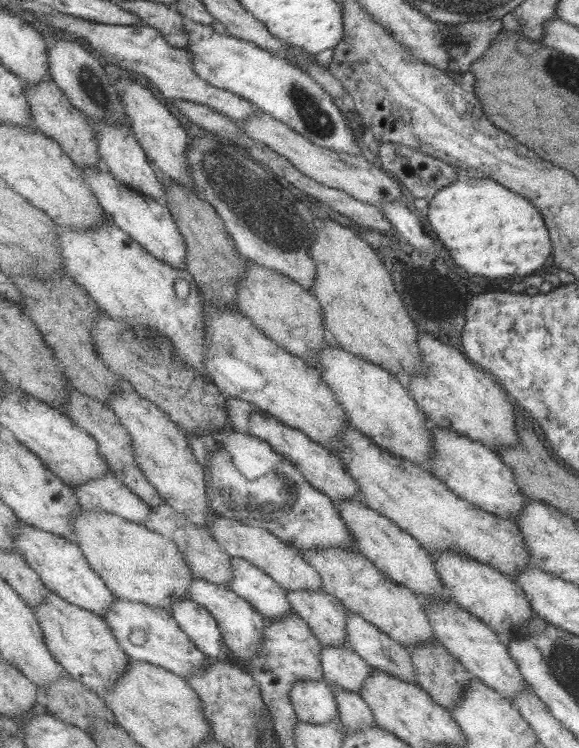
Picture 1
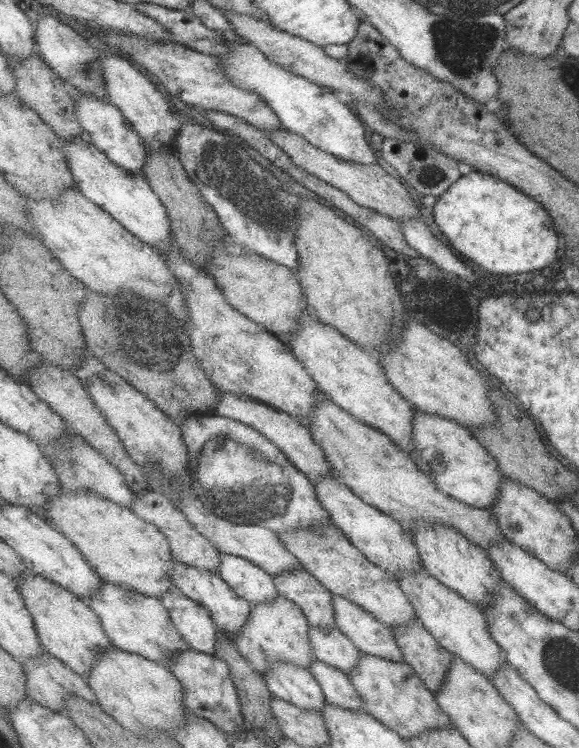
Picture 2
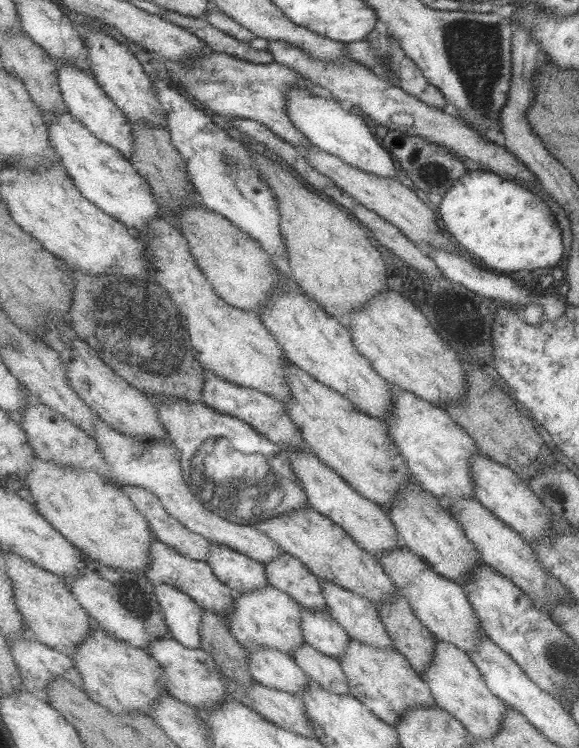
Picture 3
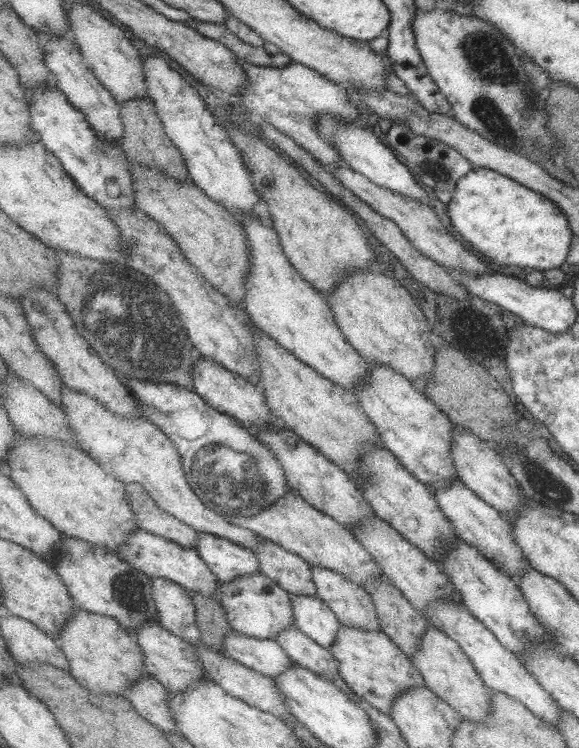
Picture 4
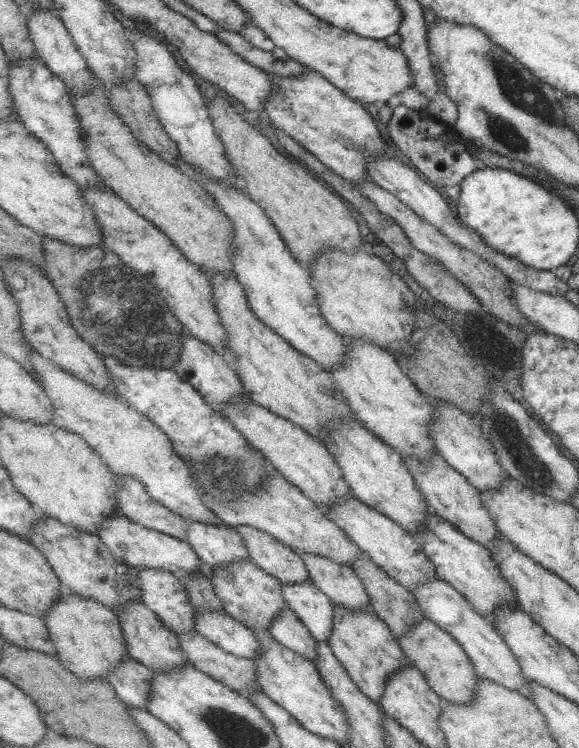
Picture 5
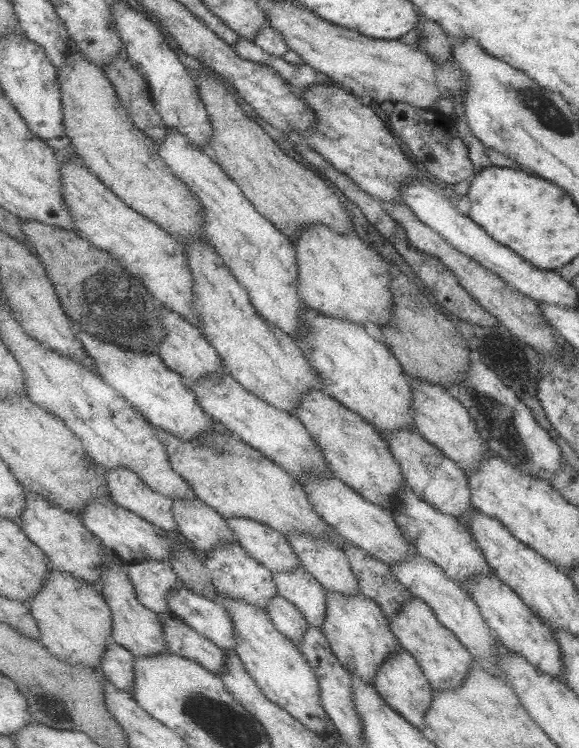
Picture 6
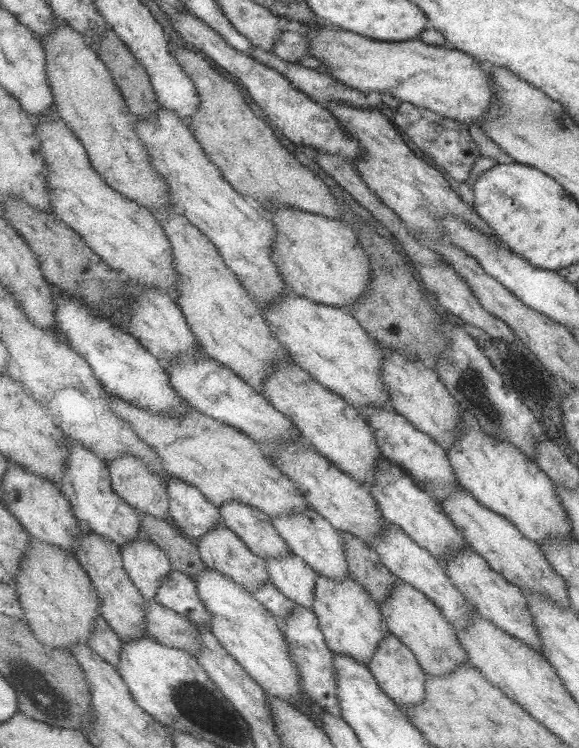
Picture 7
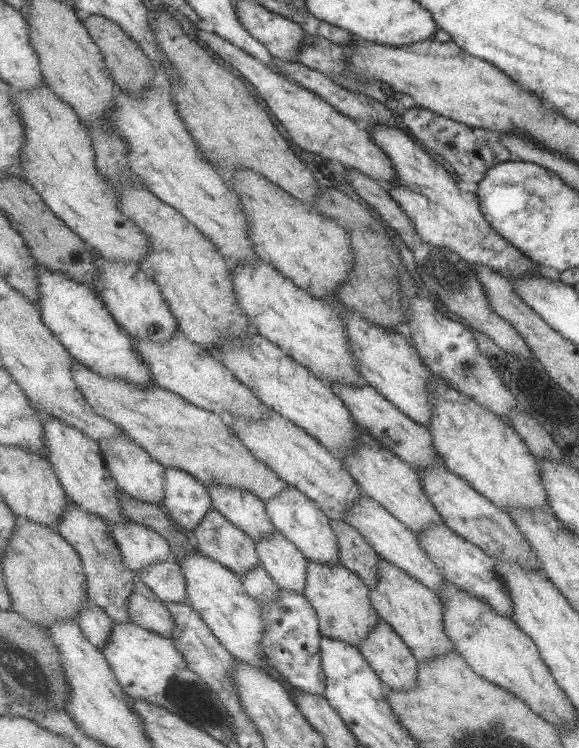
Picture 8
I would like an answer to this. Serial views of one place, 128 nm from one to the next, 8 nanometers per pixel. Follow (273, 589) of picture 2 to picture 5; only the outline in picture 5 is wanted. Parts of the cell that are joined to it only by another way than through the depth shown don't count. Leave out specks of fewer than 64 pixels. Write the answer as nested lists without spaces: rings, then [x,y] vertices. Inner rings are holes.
[[[191,520],[188,524],[187,541],[199,553],[209,571],[251,559],[250,549],[236,529]]]

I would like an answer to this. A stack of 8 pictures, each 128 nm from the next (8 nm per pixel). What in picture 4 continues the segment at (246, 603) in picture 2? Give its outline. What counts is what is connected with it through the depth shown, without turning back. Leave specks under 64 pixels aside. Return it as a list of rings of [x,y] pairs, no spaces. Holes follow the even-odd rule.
[[[141,527],[135,531],[135,535],[131,535],[131,539],[127,539],[127,543],[123,543],[119,555],[133,568],[146,572],[151,578],[159,577],[175,581],[183,585],[183,588],[189,590],[191,594],[195,592],[203,593],[203,595],[213,594],[219,584],[218,576],[211,570],[207,561],[203,560],[198,549],[185,548],[182,544],[157,536]]]

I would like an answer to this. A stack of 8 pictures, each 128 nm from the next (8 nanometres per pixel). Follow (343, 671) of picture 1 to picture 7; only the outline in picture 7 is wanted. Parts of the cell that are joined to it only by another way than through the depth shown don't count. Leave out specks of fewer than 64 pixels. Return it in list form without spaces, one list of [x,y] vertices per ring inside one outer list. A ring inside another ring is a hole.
[[[295,553],[283,559],[267,559],[271,583],[297,605],[315,610],[318,572]]]

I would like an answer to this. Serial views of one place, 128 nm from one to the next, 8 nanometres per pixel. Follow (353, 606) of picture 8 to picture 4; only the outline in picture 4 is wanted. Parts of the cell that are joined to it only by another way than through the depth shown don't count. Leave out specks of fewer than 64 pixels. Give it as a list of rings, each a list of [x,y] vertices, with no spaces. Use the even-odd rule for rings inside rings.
[[[342,625],[335,646],[330,651],[341,662],[340,675],[349,683],[351,691],[387,715],[391,715],[395,699],[403,695],[403,691],[426,684],[414,661],[383,630],[373,632],[361,627]]]

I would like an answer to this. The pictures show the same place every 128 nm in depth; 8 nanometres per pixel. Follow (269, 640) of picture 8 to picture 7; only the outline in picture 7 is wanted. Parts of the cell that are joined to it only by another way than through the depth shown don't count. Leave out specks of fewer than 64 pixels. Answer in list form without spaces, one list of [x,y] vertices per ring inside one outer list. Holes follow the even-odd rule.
[[[295,605],[293,613],[282,623],[290,646],[290,658],[295,660],[300,676],[303,676],[303,690],[316,705],[320,705],[331,714],[343,717],[343,706],[339,702],[338,676],[335,673],[335,653],[327,644],[317,613],[310,608]]]

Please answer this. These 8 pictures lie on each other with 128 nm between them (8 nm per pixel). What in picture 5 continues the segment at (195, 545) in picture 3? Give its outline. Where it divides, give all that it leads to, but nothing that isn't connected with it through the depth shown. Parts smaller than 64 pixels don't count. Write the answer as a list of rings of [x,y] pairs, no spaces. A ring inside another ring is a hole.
[[[129,475],[120,476],[118,504],[120,512],[131,521],[175,538],[187,540],[188,521],[153,500],[142,480]]]

